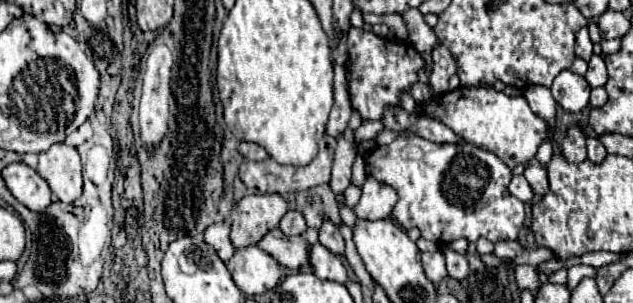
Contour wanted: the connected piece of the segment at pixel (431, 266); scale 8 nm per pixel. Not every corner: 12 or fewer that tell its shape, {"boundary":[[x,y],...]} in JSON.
{"boundary":[[441,251],[421,253],[427,279],[437,285],[445,271]]}

